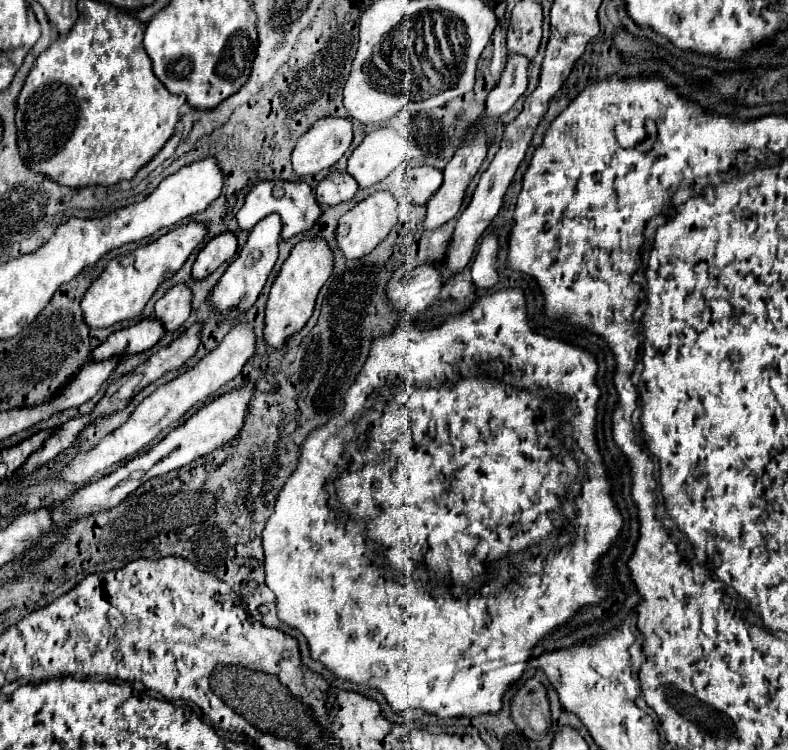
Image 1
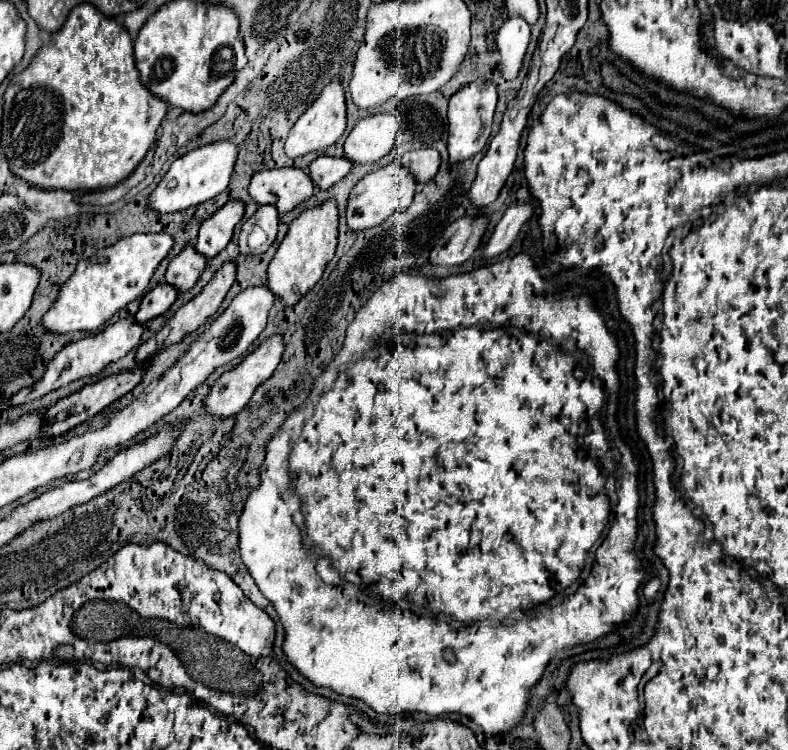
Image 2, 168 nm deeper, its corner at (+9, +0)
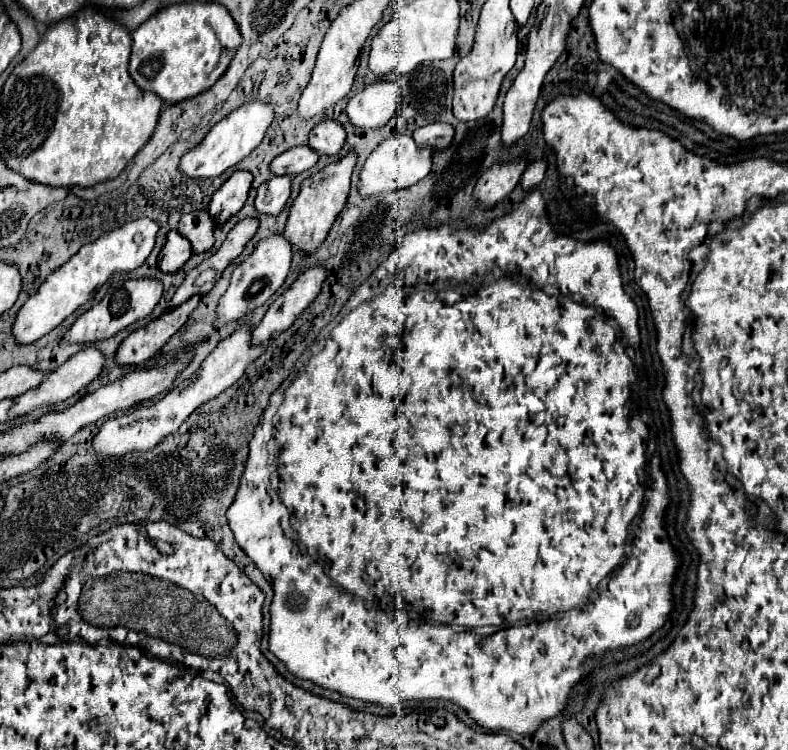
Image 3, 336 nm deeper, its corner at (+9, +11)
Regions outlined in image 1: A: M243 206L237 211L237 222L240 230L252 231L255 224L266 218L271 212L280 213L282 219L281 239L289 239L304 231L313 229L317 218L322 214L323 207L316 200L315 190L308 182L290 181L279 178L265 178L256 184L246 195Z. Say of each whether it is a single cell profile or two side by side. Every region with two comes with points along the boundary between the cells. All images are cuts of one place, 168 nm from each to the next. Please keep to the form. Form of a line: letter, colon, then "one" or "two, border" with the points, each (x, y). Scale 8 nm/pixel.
A: one

